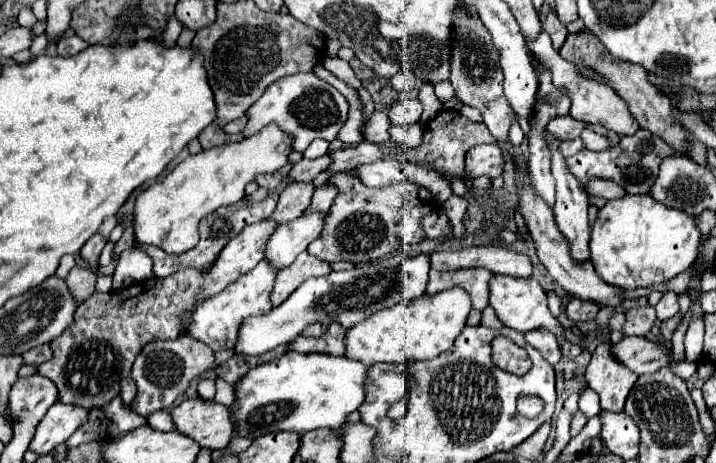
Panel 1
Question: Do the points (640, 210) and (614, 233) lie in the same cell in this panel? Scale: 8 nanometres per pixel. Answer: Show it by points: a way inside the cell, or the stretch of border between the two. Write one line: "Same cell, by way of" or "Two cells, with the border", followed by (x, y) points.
Same cell, by way of (626, 220)

